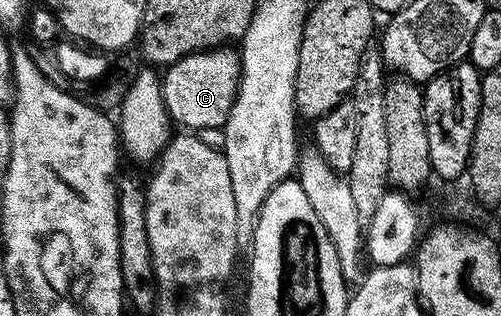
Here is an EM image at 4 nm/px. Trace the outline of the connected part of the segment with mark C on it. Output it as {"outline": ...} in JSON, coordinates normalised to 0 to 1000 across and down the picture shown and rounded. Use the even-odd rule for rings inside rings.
{"outline":[[[467,149],[403,155],[363,180],[319,244],[327,339],[341,386],[349,399],[365,396],[371,415],[441,411],[459,361],[459,335],[467,329],[467,304],[475,297],[481,237],[483,184]]]}

